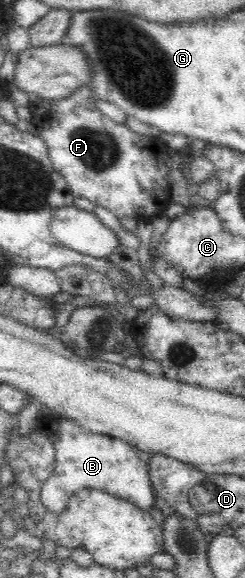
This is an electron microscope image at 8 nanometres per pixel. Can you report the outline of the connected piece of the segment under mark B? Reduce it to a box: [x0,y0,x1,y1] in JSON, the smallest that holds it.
[41,416,155,513]

